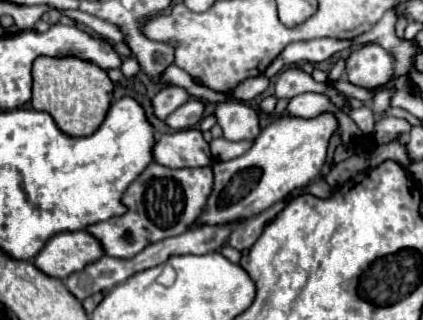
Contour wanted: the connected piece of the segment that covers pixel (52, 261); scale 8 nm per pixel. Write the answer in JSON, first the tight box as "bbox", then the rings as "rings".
{"bbox":[35,230,105,280],"rings":[[[87,230],[55,234],[35,256],[35,266],[47,276],[65,280],[105,254],[101,242]]]}

